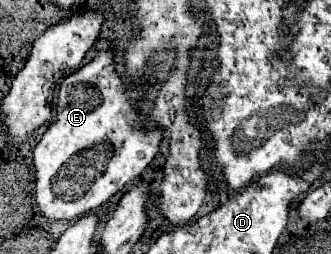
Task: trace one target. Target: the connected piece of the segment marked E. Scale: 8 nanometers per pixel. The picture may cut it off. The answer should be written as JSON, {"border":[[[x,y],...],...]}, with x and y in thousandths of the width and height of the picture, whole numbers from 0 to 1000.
{"border":[[[338,201],[211,287],[175,350],[169,461],[103,587],[109,807],[145,870],[218,870],[320,799],[459,642],[489,531],[441,524],[405,437],[417,358],[387,358],[344,280]]]}

